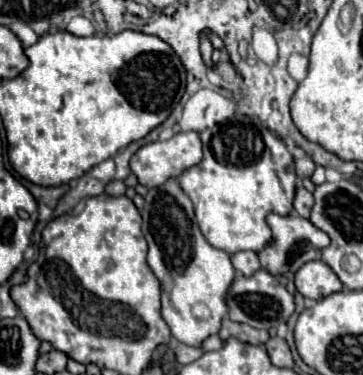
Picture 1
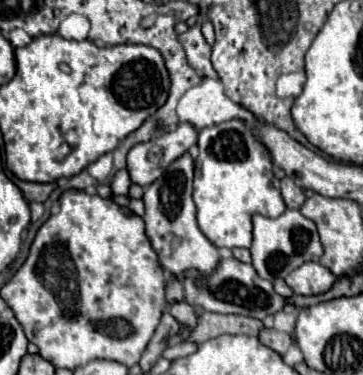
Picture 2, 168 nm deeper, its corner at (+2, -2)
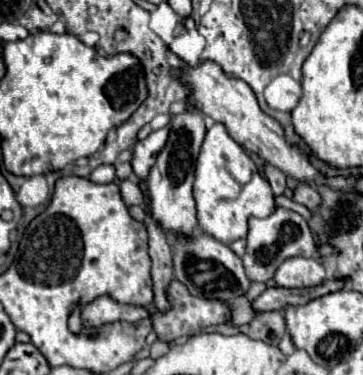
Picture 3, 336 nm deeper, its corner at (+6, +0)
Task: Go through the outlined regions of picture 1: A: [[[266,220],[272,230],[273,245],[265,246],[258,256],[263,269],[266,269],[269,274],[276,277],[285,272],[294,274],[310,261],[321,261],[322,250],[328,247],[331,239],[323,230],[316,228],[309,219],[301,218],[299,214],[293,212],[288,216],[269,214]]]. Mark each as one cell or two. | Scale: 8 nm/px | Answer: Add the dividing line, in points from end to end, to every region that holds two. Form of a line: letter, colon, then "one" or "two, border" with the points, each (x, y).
A: one

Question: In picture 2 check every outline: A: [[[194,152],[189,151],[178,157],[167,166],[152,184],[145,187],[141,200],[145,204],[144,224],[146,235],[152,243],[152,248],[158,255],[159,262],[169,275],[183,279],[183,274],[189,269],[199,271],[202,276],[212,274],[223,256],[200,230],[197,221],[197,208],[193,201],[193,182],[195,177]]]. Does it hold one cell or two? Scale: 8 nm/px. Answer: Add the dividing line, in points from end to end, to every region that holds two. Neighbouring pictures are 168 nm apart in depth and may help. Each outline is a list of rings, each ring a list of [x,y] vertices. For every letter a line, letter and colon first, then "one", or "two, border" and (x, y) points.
A: one

